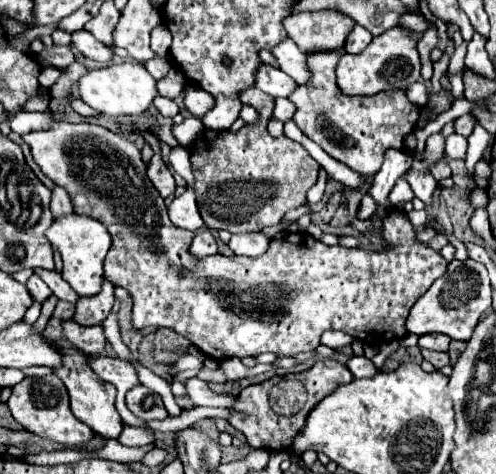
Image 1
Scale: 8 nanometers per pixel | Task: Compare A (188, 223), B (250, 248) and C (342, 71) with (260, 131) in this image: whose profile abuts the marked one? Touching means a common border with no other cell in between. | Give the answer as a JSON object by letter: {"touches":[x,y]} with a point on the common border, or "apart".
{"A":{"touches":[197,204]},"B":{"touches":[247,232]},"C":"apart"}

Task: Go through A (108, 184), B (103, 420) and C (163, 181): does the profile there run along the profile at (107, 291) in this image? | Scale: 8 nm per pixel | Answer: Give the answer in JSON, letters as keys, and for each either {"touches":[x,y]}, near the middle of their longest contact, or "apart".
{"A":{"touches":[110,281]},"B":{"touches":[74,310]},"C":"apart"}

